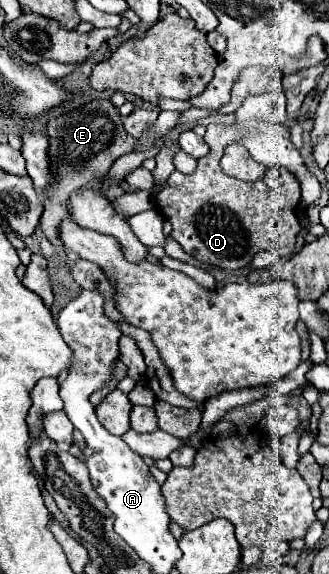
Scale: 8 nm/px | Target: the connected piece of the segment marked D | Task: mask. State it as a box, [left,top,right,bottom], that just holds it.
[157,124,301,270]

